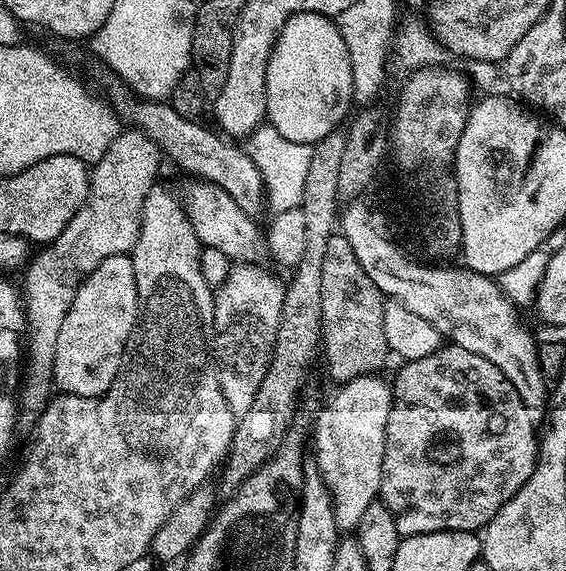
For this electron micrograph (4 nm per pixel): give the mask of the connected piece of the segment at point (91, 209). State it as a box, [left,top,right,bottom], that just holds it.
[20,127,164,415]

